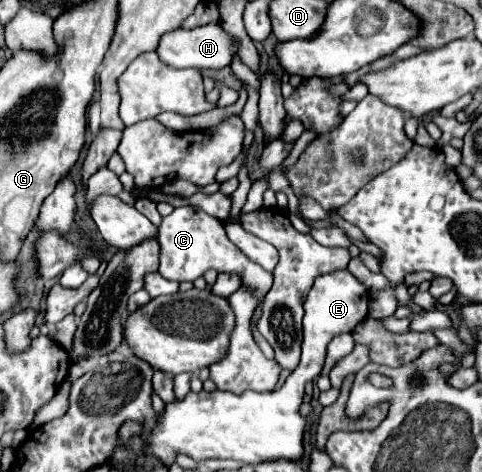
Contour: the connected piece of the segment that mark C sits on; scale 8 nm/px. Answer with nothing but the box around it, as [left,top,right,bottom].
[158,207,272,301]

